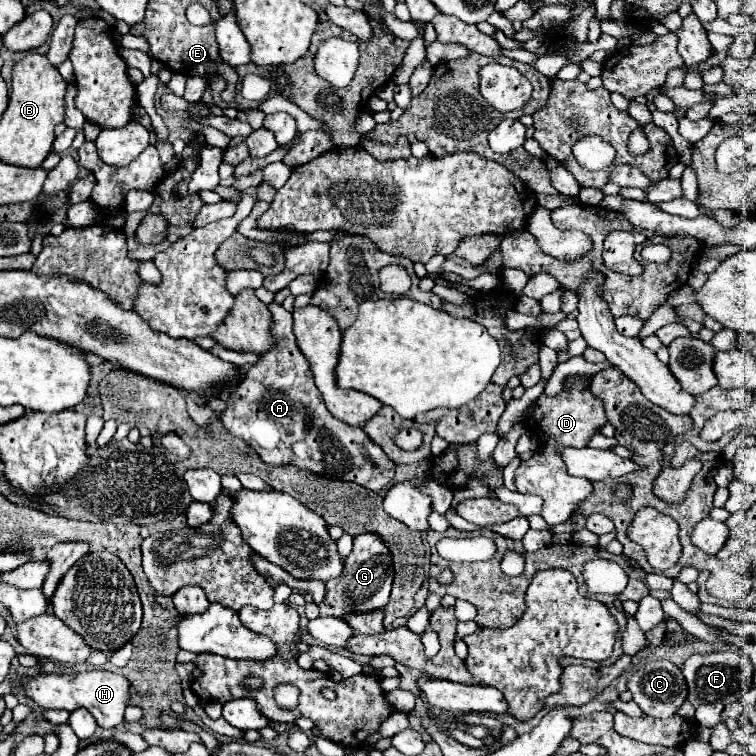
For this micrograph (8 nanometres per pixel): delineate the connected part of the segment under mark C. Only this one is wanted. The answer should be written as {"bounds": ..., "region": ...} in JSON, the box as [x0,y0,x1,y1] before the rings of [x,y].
{"bounds":[626,660,686,718],"region":[[[648,660],[642,668],[634,670],[634,674],[628,678],[626,688],[632,692],[634,702],[640,706],[640,710],[646,716],[652,718],[670,718],[676,714],[676,710],[682,706],[686,700],[686,680],[682,676],[682,670],[674,666],[668,660]]]}

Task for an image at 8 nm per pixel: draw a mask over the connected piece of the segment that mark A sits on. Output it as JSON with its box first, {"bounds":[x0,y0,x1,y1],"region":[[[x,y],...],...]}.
{"bounds":[220,302,394,492],"region":[[[270,302],[268,310],[272,312],[270,334],[274,346],[260,354],[260,360],[230,392],[226,410],[220,412],[224,428],[234,438],[246,440],[266,464],[292,464],[322,478],[356,482],[374,492],[388,488],[394,478],[394,462],[390,462],[384,450],[374,444],[362,428],[342,424],[328,412],[314,384],[310,364],[292,334],[292,314],[276,302]]]}

